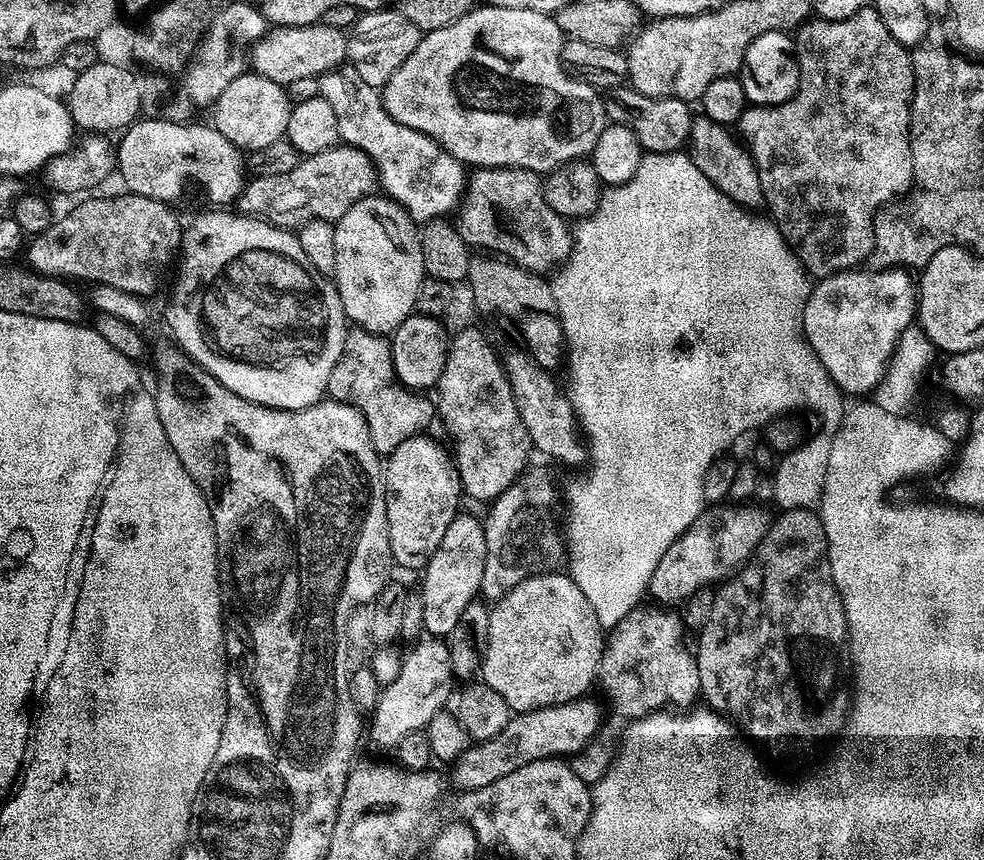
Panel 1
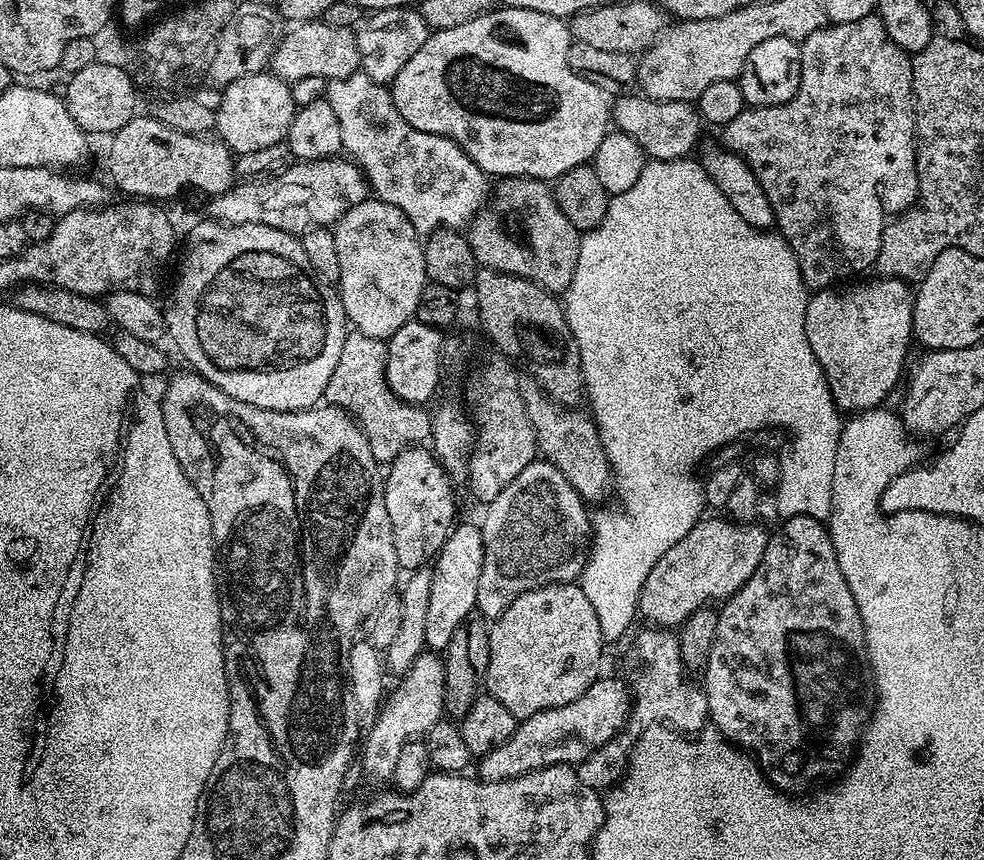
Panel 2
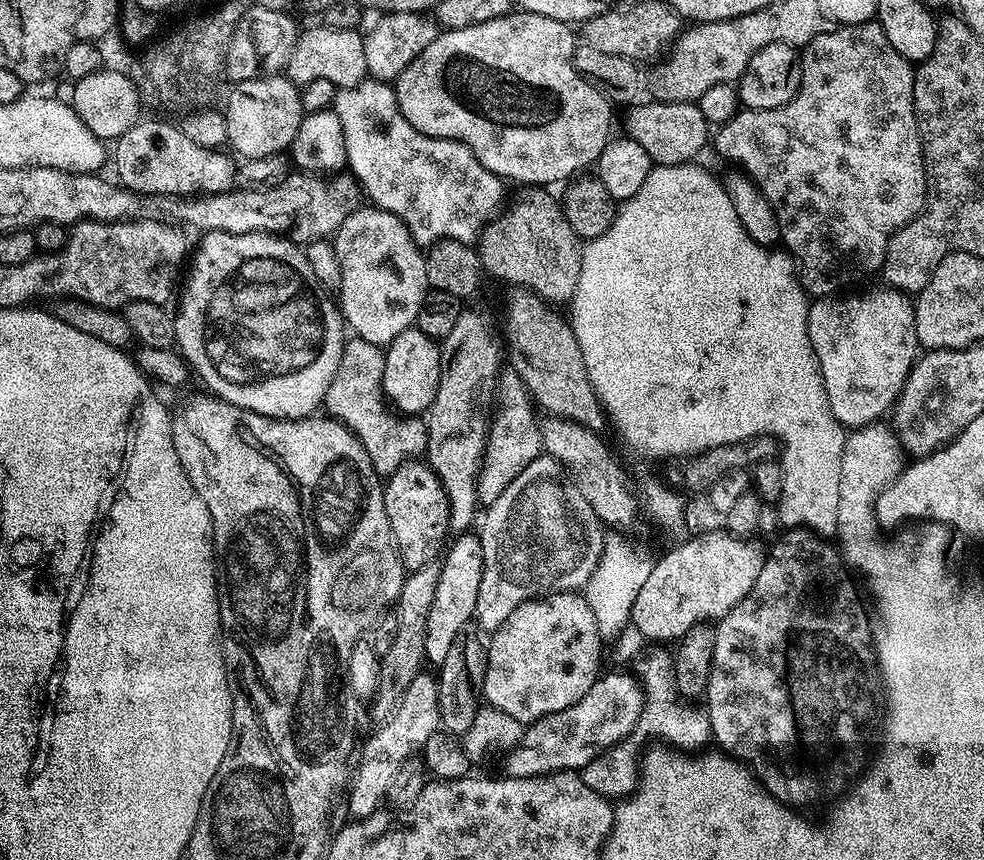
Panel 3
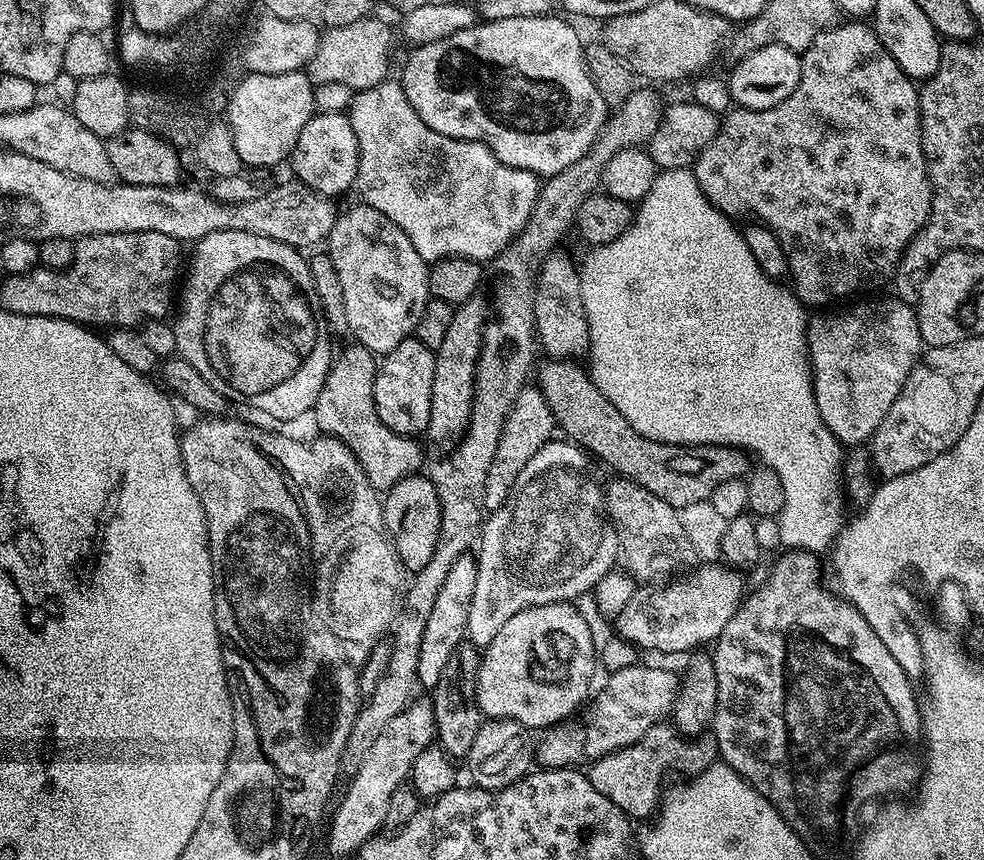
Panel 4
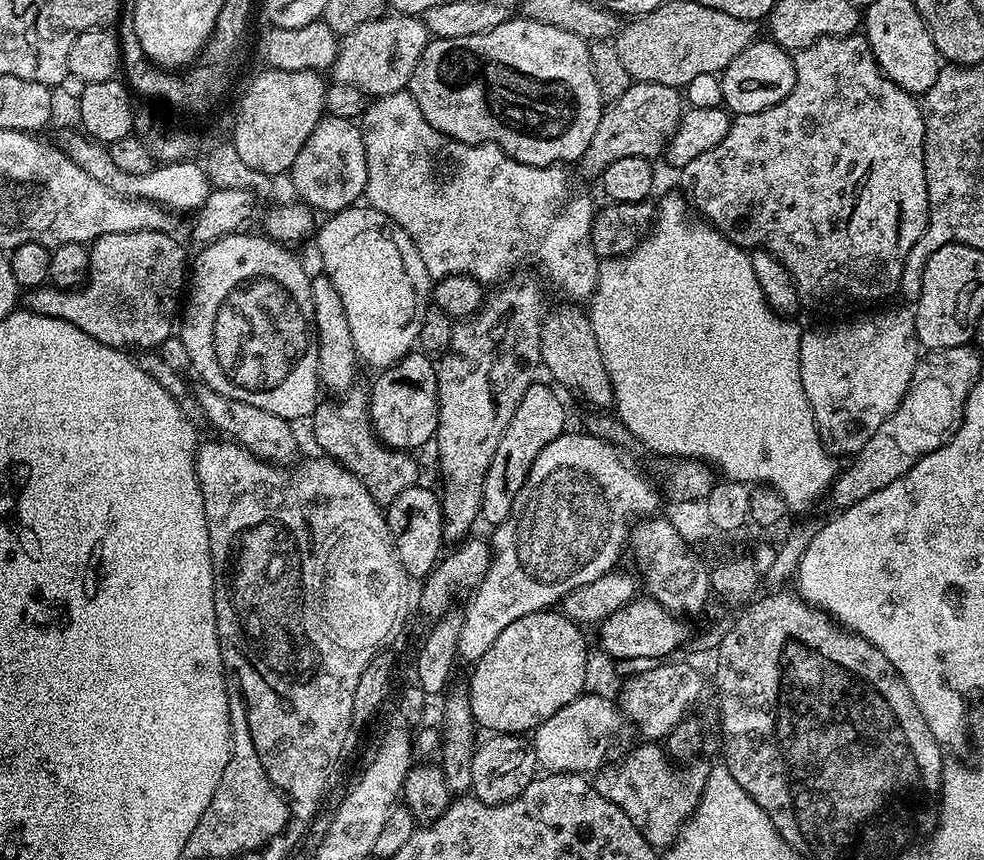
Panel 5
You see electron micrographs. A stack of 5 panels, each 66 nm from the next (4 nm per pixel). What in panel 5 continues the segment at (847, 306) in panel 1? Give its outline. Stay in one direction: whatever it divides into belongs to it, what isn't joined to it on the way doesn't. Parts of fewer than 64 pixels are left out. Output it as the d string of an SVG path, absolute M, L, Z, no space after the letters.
M911 307L884 308L877 316L865 320L844 320L833 328L812 328L809 332L807 329L800 338L800 381L814 410L825 450L837 458L856 456L902 402L921 356L920 341L916 339L916 314Z

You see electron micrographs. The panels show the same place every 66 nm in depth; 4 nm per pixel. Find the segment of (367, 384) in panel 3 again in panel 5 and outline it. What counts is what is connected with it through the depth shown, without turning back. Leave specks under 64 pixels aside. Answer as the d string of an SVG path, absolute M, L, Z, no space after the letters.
M359 386L343 393L339 398L332 398L329 404L317 403L316 411L310 417L312 423L312 436L316 439L319 451L327 456L329 460L336 460L346 470L350 470L359 480L364 483L366 490L376 499L377 504L387 506L402 494L402 490L417 487L420 476L420 468L416 465L415 455L404 450L388 448L380 443L376 432L372 428L372 420L368 416L368 392L360 389Z

